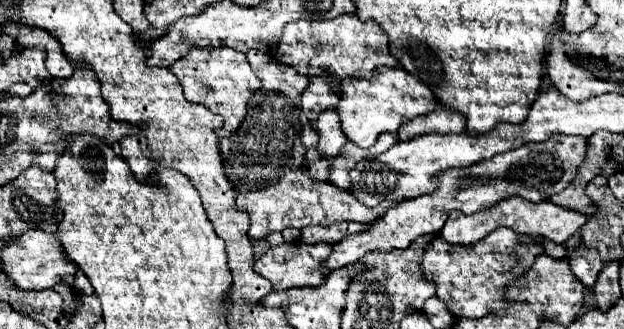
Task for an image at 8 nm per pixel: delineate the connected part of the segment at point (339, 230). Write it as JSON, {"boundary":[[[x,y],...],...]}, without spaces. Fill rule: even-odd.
{"boundary":[[[340,222],[336,226],[308,226],[302,230],[302,236],[308,240],[304,244],[320,244],[320,242],[340,242],[348,234],[356,234],[366,230],[368,224],[358,222]]]}

